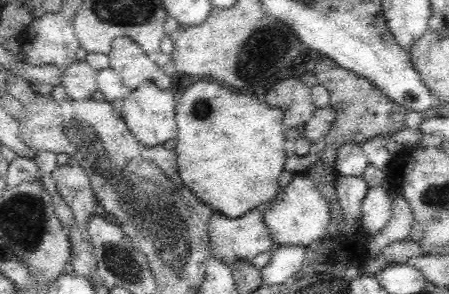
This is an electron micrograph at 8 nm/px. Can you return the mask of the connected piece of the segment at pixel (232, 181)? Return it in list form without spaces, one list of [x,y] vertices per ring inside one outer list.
[[[207,80],[195,81],[189,87],[178,90],[174,108],[178,128],[174,152],[177,154],[179,175],[181,181],[199,196],[200,200],[211,206],[214,211],[235,219],[255,208],[259,209],[278,194],[278,181],[286,159],[286,129],[281,109],[269,106],[264,101],[259,103],[249,95],[239,95],[217,85],[217,82]]]

